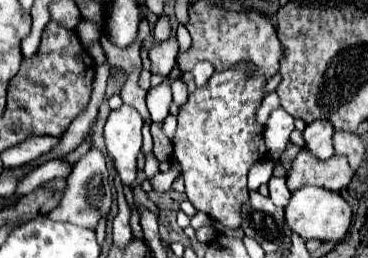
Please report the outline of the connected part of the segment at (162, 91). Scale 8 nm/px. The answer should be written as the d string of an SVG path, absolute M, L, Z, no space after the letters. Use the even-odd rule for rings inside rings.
M168 75L166 83L160 83L158 87L150 89L146 93L146 105L150 111L150 117L154 123L162 123L170 111L172 105L172 93L170 93L170 83L174 81L172 75Z

